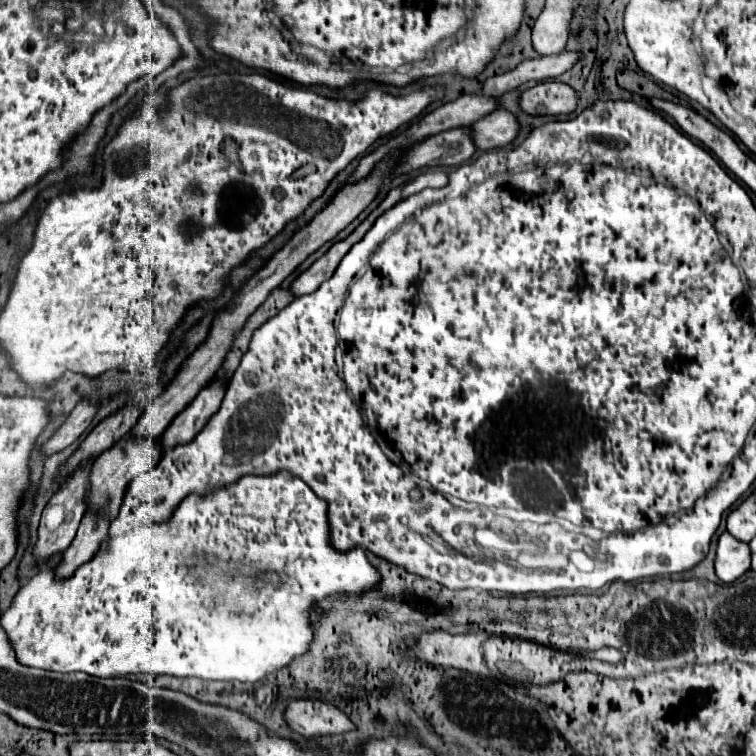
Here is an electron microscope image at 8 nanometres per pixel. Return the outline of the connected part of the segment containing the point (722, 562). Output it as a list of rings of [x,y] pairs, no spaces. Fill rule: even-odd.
[[[724,532],[718,538],[716,552],[716,576],[722,582],[734,582],[750,568],[750,546],[736,540],[730,532]]]

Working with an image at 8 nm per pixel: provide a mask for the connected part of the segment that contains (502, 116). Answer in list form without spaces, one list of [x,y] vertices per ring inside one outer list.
[[[496,110],[472,126],[472,136],[478,144],[478,150],[498,150],[504,148],[506,144],[514,142],[518,132],[520,132],[520,122],[518,118],[508,112],[508,110]]]

